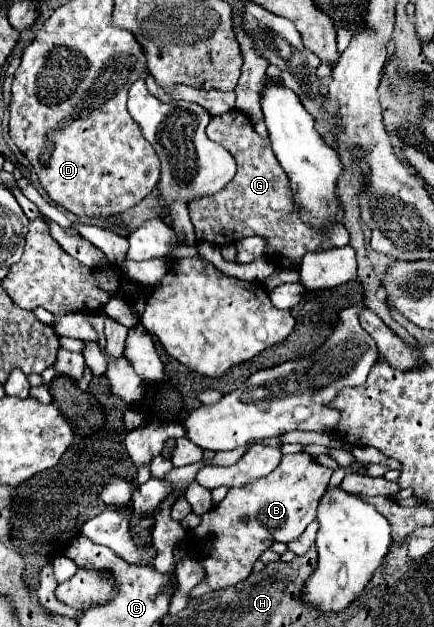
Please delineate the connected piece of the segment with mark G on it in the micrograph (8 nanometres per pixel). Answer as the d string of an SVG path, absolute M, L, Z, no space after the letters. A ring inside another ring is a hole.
M232 109L228 113L212 117L206 135L230 151L230 155L238 165L238 171L234 179L218 195L204 197L190 205L192 213L190 221L194 225L196 239L210 241L222 247L250 235L262 235L268 239L268 251L266 251L268 259L272 259L274 265L280 269L296 269L296 271L300 269L302 257L308 251L318 251L318 249L324 251L348 243L348 231L338 223L336 227L330 229L332 233L326 235L318 235L306 223L300 223L294 201L290 199L288 175L282 171L276 155L272 153L270 141L262 139L254 131L250 119L242 111Z

